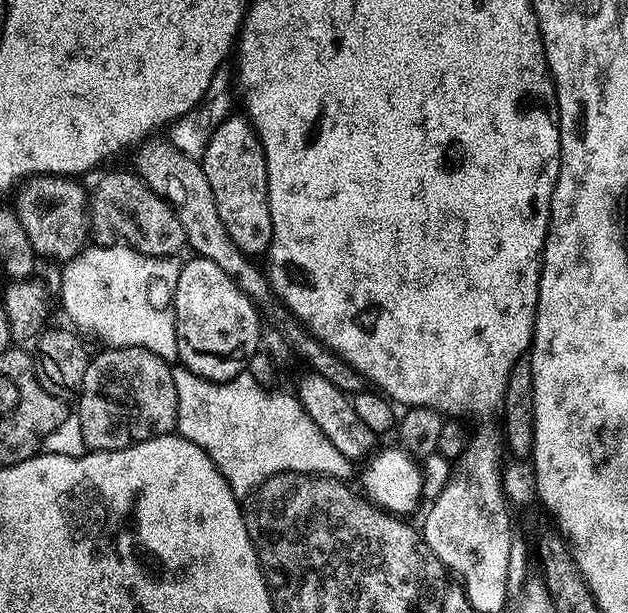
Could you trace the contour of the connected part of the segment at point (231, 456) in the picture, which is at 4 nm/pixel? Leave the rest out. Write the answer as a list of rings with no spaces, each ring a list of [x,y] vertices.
[[[183,366],[173,367],[172,377],[178,394],[176,432],[194,442],[214,462],[214,466],[232,487],[238,498],[247,498],[272,476],[283,472],[307,472],[317,476],[331,476],[334,480],[351,481],[353,461],[334,447],[334,442],[318,430],[314,418],[300,405],[299,395],[263,388],[247,370],[232,380],[207,380]]]

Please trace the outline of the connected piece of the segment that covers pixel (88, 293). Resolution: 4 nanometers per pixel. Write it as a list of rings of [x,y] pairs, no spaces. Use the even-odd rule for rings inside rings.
[[[88,246],[63,265],[58,294],[65,314],[76,320],[75,327],[97,336],[101,345],[145,348],[172,362],[178,357],[178,346],[176,312],[171,306],[180,266],[179,259],[147,256],[133,248]]]

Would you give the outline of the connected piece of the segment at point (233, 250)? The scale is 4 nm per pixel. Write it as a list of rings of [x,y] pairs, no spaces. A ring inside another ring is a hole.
[[[148,138],[135,149],[136,165],[134,171],[141,176],[163,200],[168,201],[178,214],[178,222],[182,222],[184,238],[189,249],[195,255],[214,262],[214,266],[222,266],[226,274],[254,302],[273,299],[272,287],[268,284],[267,275],[255,268],[253,257],[246,255],[226,234],[226,226],[222,226],[222,218],[218,218],[218,206],[214,206],[214,190],[210,190],[210,182],[206,182],[204,165],[197,157],[187,156],[172,144],[171,139],[156,140]]]

